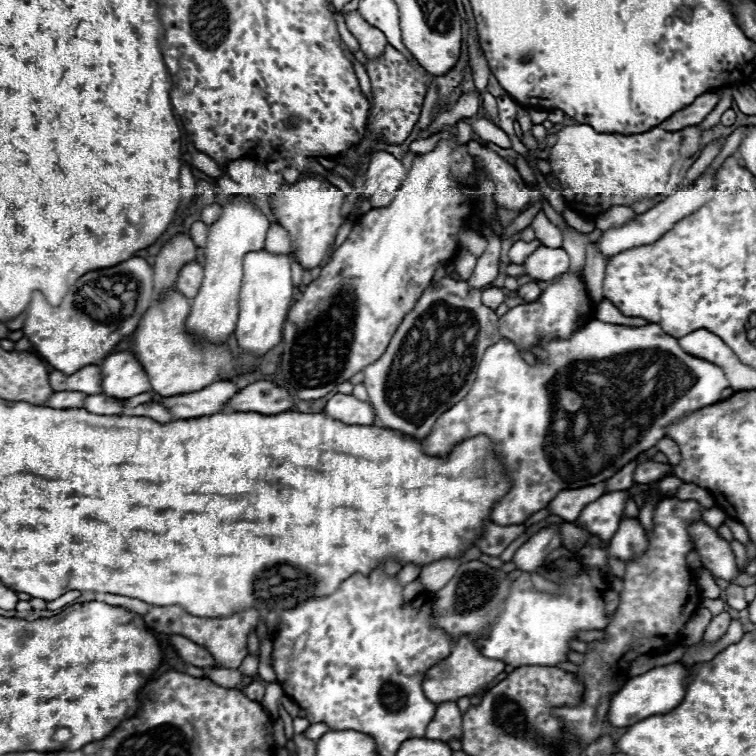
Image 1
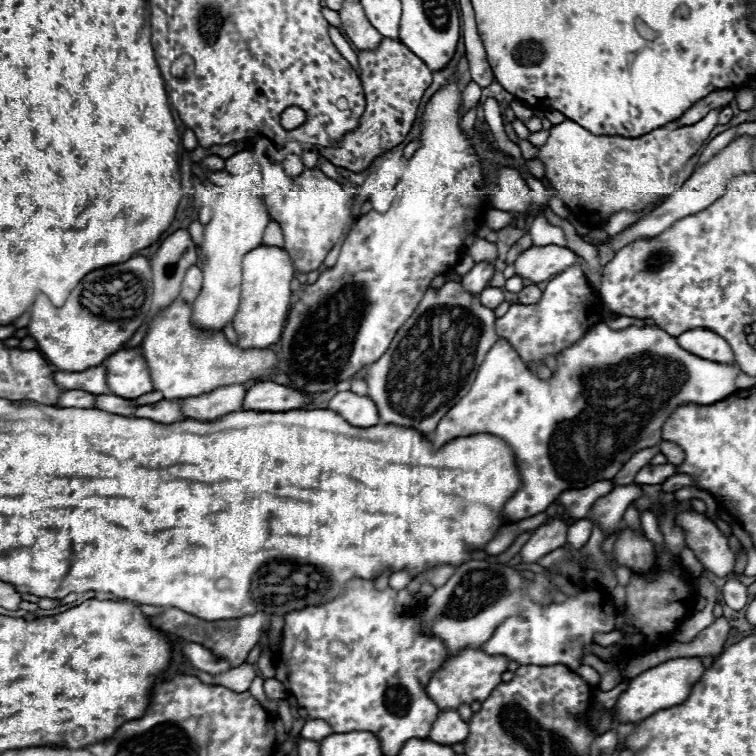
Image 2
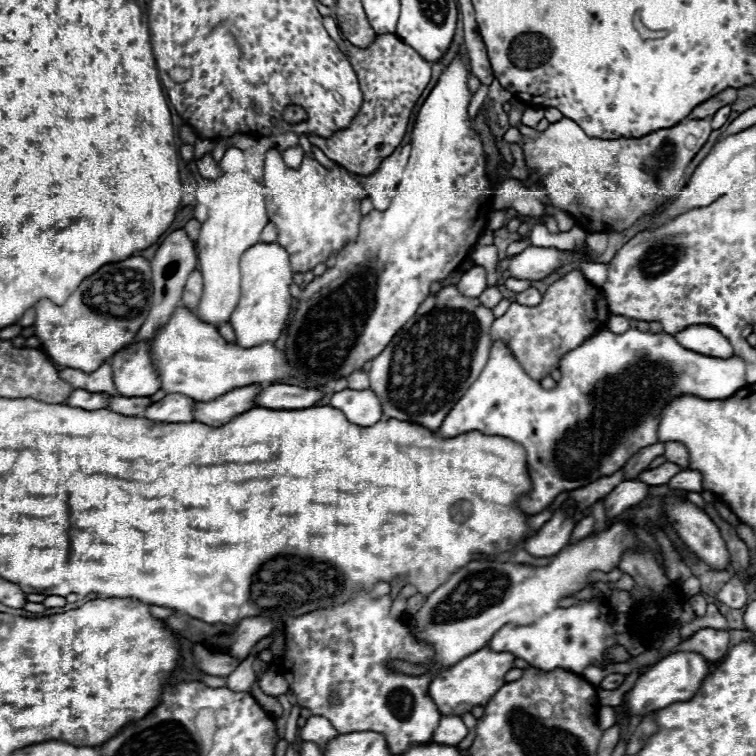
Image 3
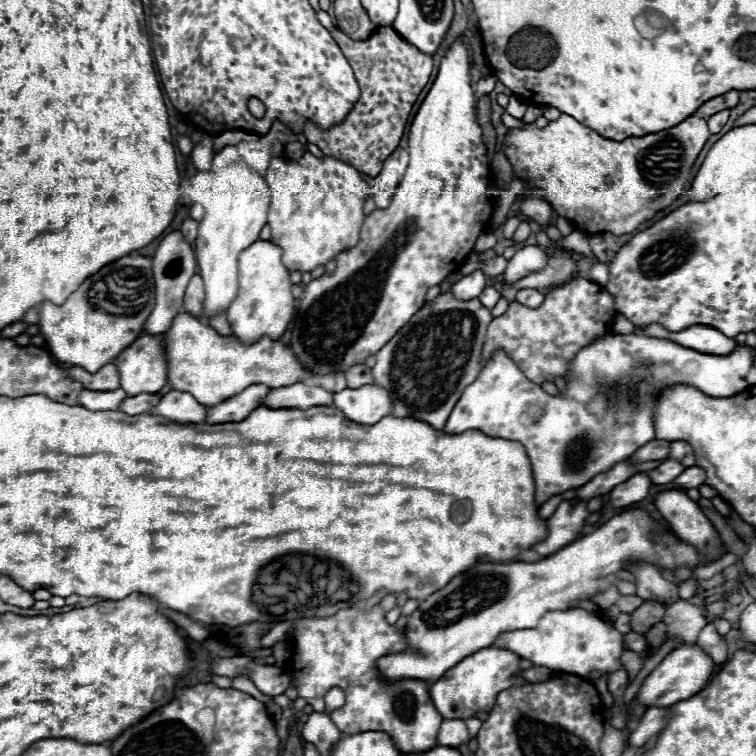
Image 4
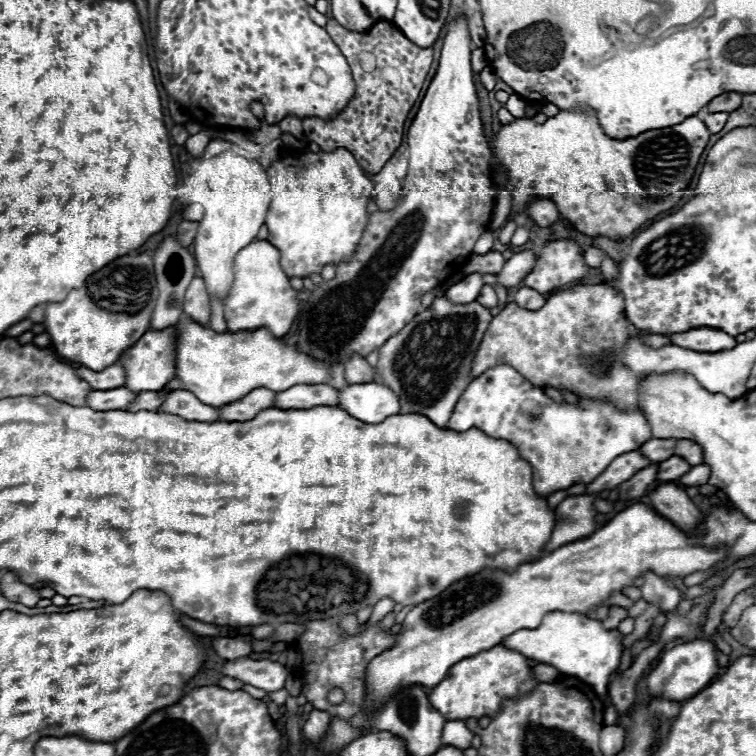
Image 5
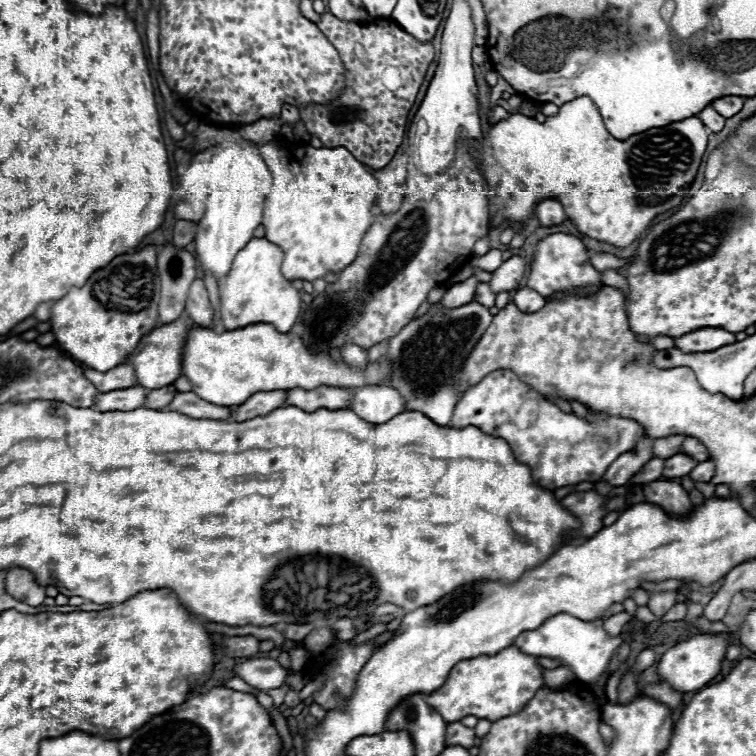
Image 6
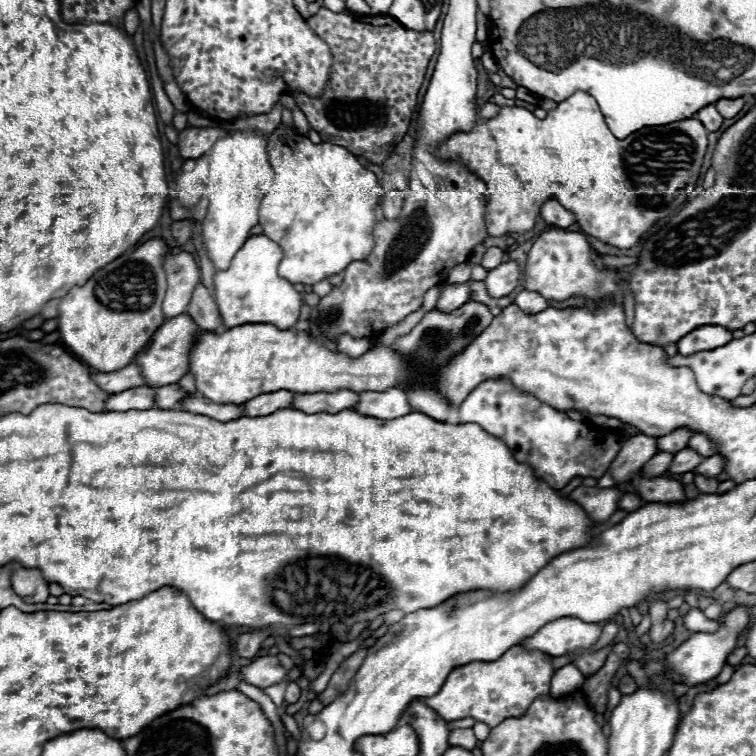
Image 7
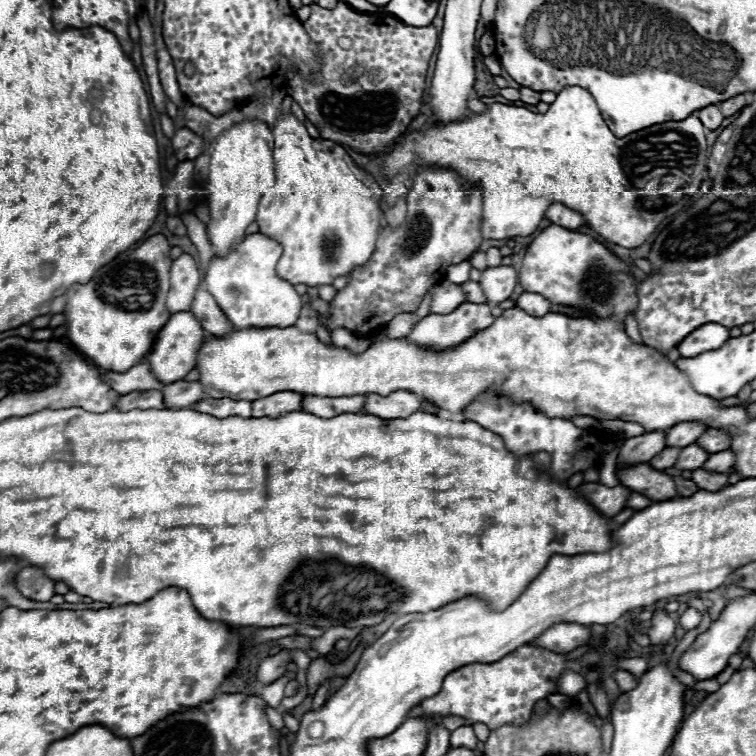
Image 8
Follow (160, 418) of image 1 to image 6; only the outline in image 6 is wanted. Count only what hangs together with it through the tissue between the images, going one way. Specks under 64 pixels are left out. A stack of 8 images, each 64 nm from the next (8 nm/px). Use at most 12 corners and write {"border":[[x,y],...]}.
{"border":[[178,392],[170,412],[188,418],[228,420],[228,406],[204,402],[194,392]]}

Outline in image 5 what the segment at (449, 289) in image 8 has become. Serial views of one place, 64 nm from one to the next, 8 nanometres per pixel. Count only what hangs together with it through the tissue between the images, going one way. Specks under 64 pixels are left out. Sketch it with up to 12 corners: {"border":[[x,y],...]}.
{"border":[[468,274],[446,298],[454,304],[474,302],[484,286],[482,274]]}

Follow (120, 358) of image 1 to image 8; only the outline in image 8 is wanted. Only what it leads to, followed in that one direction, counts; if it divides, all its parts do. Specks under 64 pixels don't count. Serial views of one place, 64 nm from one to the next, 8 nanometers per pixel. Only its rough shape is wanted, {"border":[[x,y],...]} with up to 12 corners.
{"border":[[172,314],[142,362],[162,384],[194,368],[206,332]]}

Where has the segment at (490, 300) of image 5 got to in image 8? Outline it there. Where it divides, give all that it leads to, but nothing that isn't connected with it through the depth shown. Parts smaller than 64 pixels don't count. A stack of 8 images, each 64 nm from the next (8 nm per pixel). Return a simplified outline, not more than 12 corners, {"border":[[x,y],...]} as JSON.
{"border":[[478,282],[462,284],[468,302],[488,302]]}

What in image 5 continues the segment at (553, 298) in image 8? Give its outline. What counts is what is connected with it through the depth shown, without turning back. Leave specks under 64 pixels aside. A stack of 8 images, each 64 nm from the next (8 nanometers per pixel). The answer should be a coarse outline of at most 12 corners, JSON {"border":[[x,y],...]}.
{"border":[[574,240],[544,246],[522,286],[548,294],[588,276]]}

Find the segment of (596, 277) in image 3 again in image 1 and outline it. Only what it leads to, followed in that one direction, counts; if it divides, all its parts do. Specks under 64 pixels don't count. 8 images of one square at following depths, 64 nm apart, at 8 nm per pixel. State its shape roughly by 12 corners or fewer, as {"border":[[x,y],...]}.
{"border":[[540,246],[522,266],[532,280],[554,280],[568,272],[562,248]]}

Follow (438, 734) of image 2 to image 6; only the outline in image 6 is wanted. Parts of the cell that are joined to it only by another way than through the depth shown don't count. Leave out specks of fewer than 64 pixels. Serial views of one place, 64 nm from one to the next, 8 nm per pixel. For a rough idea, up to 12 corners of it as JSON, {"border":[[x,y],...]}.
{"border":[[462,722],[446,726],[446,744],[472,748],[474,730]]}

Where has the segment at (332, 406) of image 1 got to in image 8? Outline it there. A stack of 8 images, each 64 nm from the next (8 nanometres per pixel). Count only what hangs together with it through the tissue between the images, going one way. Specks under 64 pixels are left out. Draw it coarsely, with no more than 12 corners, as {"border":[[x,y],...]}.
{"border":[[408,390],[366,396],[362,414],[392,420],[420,410]]}

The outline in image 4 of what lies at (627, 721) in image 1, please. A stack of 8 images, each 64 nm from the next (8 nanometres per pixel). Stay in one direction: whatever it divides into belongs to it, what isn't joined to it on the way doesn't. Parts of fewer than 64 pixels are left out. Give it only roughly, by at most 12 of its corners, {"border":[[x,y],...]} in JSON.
{"border":[[678,646],[644,678],[644,708],[688,700],[708,684],[714,662]]}

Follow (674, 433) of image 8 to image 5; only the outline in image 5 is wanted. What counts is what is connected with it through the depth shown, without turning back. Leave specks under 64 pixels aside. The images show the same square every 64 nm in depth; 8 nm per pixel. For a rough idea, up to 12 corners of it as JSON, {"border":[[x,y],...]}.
{"border":[[652,438],[642,444],[650,462],[664,462],[674,454],[676,440]]}

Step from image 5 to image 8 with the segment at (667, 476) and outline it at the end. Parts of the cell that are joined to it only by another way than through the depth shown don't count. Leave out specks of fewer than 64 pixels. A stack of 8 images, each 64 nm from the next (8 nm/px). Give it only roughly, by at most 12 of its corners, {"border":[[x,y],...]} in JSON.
{"border":[[700,446],[682,448],[674,468],[696,470],[708,460]]}

